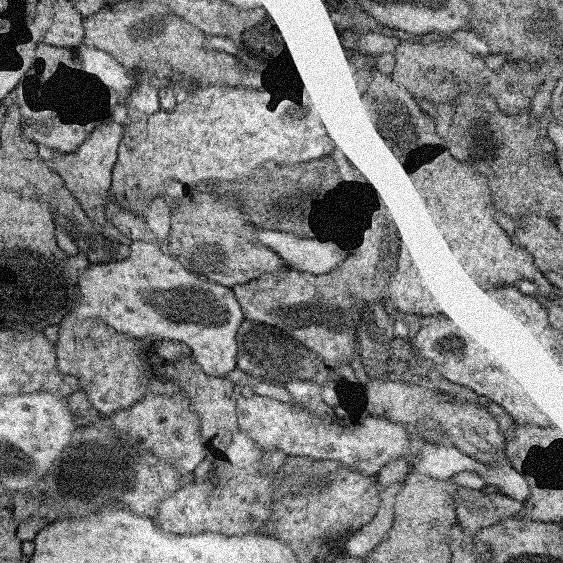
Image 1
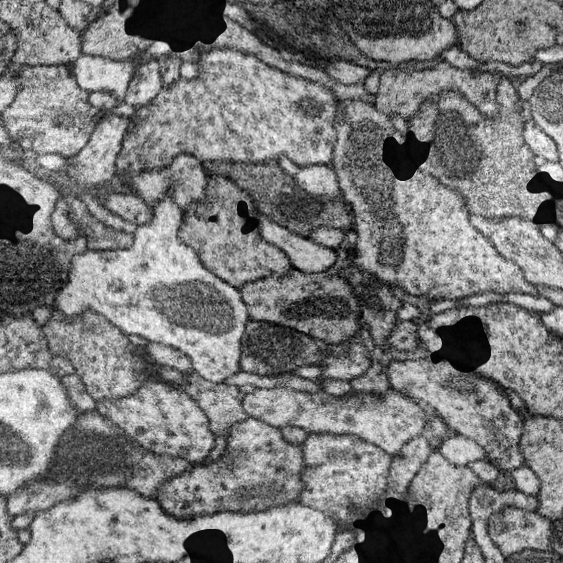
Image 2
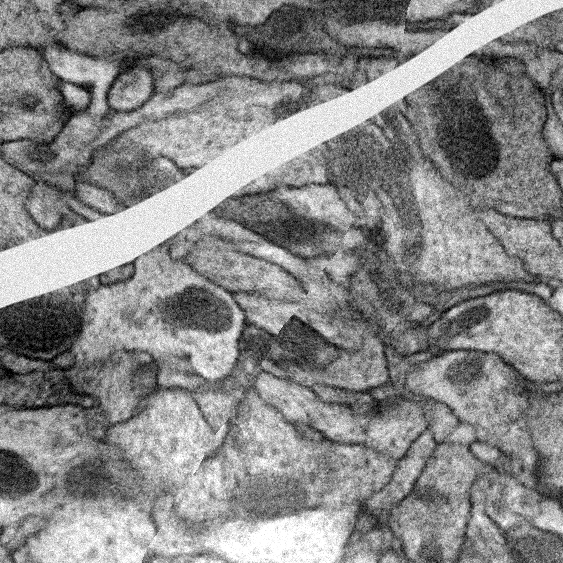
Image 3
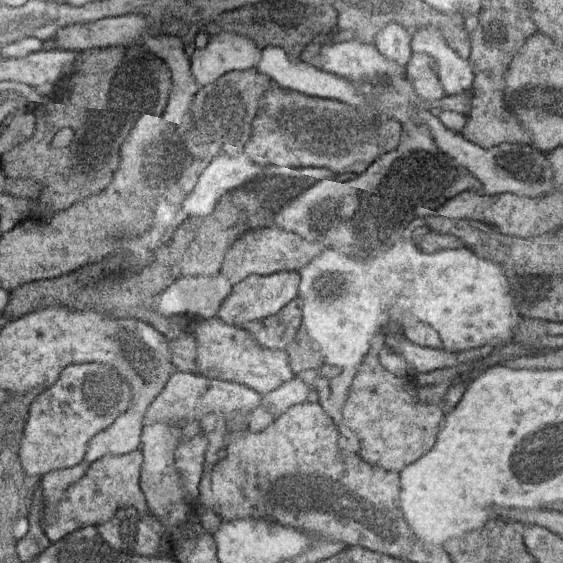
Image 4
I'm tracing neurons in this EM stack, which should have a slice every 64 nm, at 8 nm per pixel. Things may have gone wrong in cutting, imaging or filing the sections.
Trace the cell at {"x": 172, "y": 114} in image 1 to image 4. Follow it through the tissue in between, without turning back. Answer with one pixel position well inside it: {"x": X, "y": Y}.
{"x": 293, "y": 133}

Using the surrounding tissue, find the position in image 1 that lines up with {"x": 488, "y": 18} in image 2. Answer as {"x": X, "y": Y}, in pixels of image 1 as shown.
{"x": 513, "y": 6}

